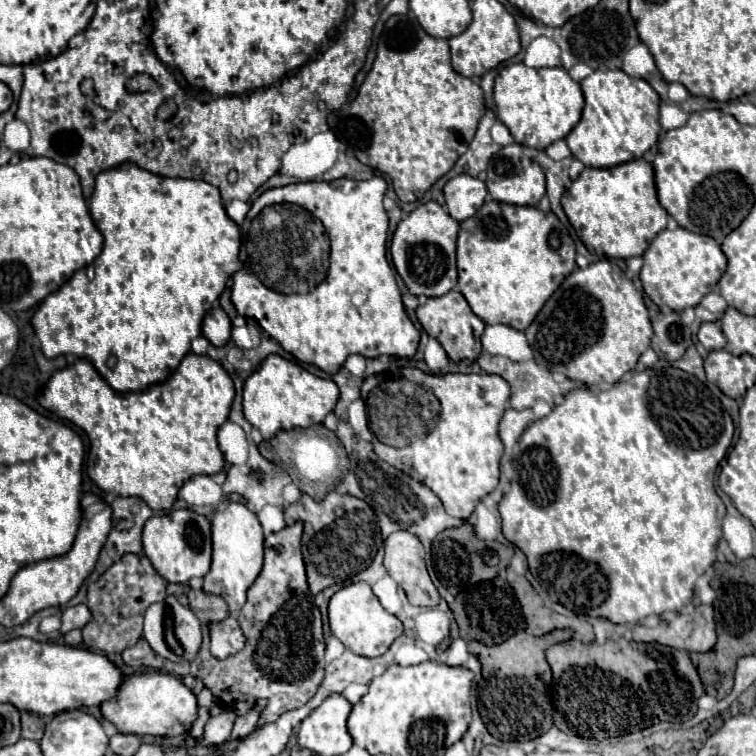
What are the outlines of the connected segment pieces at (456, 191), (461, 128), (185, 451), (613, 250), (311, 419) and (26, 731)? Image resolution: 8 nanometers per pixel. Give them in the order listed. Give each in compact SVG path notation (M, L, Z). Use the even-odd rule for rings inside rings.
M463 173L445 183L443 195L445 195L449 215L457 221L465 221L473 217L475 211L483 205L487 187L481 179Z
M407 13L385 23L375 63L357 97L345 111L329 113L327 123L347 153L389 175L397 197L411 203L455 165L457 143L471 143L483 113L483 91L473 79L453 71L447 39L427 35Z
M187 353L169 379L135 393L113 391L89 361L77 359L73 365L67 365L65 369L59 369L51 375L41 397L41 407L65 421L71 421L87 433L91 441L87 455L87 475L97 483L99 489L107 493L119 497L141 497L155 511L171 509L179 487L189 477L213 475L225 467L223 453L217 447L217 429L227 421L235 389L221 363L207 355Z
M643 157L615 167L585 167L567 193L563 193L561 205L585 247L607 259L629 259L643 255L655 235L667 227L669 219L669 213L657 199L653 167Z
M269 355L243 385L245 419L261 431L263 439L271 439L279 429L311 427L315 423L323 423L325 415L333 411L337 399L339 389L331 379L315 377L297 363L279 355Z
M21 713L21 737L41 741L45 731L45 723L39 715L35 713Z

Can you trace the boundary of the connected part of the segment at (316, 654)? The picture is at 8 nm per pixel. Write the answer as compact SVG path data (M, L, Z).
M297 521L279 533L269 533L265 537L265 563L247 591L247 603L241 609L241 629L247 637L247 645L227 657L217 659L209 653L209 624L219 622L226 617L226 603L222 597L207 595L203 591L189 591L189 609L199 617L203 631L203 645L193 661L173 663L159 657L143 637L137 645L123 651L123 661L133 669L153 667L157 671L167 671L177 677L195 675L203 681L213 695L223 701L223 705L233 705L235 701L255 701L257 697L267 697L269 705L263 711L259 725L275 721L281 713L305 705L317 691L323 681L325 669L325 643L323 643L323 623L321 613L313 601L313 595L307 587L305 565L301 557L301 533L303 523Z

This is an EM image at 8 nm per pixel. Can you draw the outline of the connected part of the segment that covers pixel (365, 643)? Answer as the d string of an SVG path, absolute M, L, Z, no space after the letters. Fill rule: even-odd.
M363 581L351 583L339 589L329 601L329 627L331 635L335 635L349 651L363 655L363 657L379 657L383 655L389 645L403 633L403 623L387 613L379 599L373 595L371 587Z

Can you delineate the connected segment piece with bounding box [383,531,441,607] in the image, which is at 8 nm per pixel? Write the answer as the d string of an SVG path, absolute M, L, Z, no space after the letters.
M399 531L385 539L383 565L387 573L403 587L411 605L435 607L439 603L441 597L425 567L423 545L413 533Z

